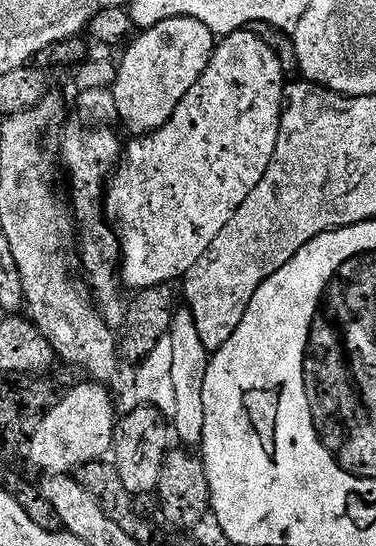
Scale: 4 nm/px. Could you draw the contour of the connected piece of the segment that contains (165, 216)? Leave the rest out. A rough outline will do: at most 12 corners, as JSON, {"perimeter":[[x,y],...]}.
{"perimeter":[[217,41],[104,192],[120,280],[181,281],[272,162],[280,58]]}

